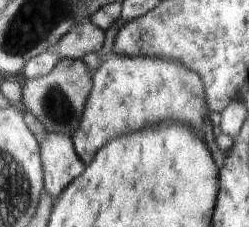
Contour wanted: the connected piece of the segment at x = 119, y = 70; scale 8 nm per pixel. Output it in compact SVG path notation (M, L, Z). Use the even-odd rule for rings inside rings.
M110 52L102 56L100 67L92 77L92 86L80 127L71 137L74 150L84 165L90 165L94 153L108 141L162 121L180 121L196 129L200 137L204 136L204 119L210 112L203 79L181 64L163 58L132 58Z

